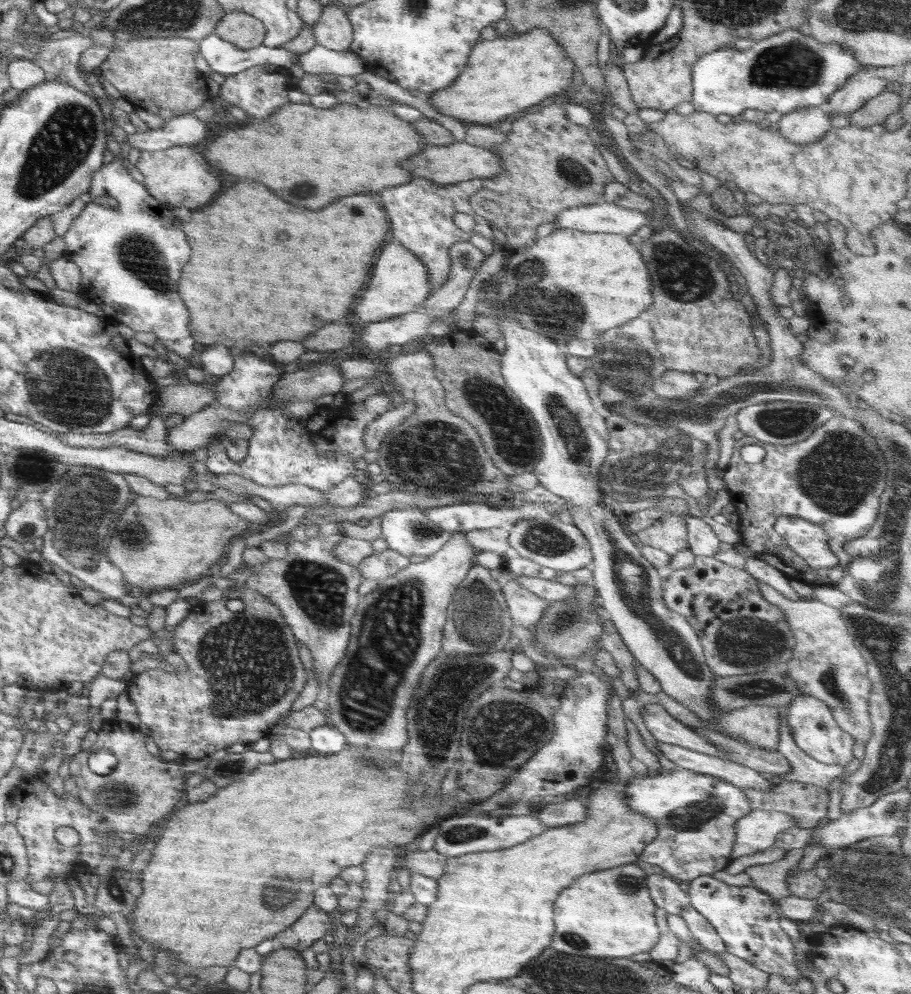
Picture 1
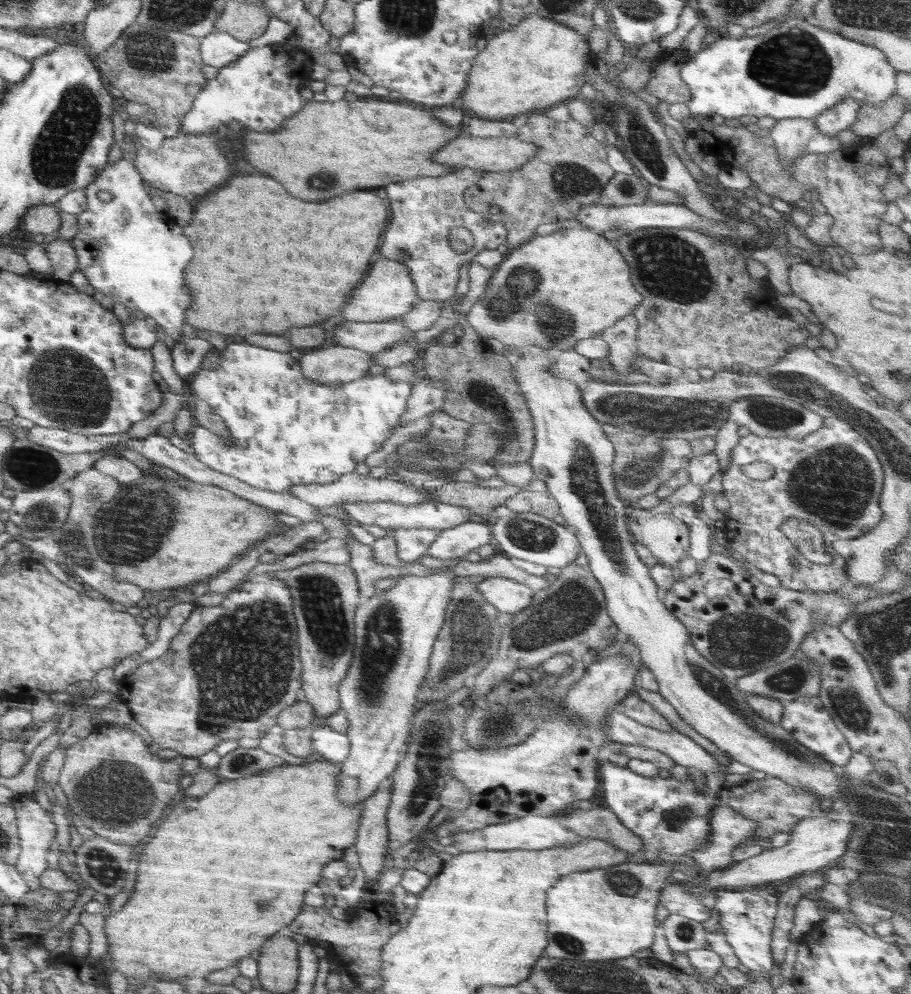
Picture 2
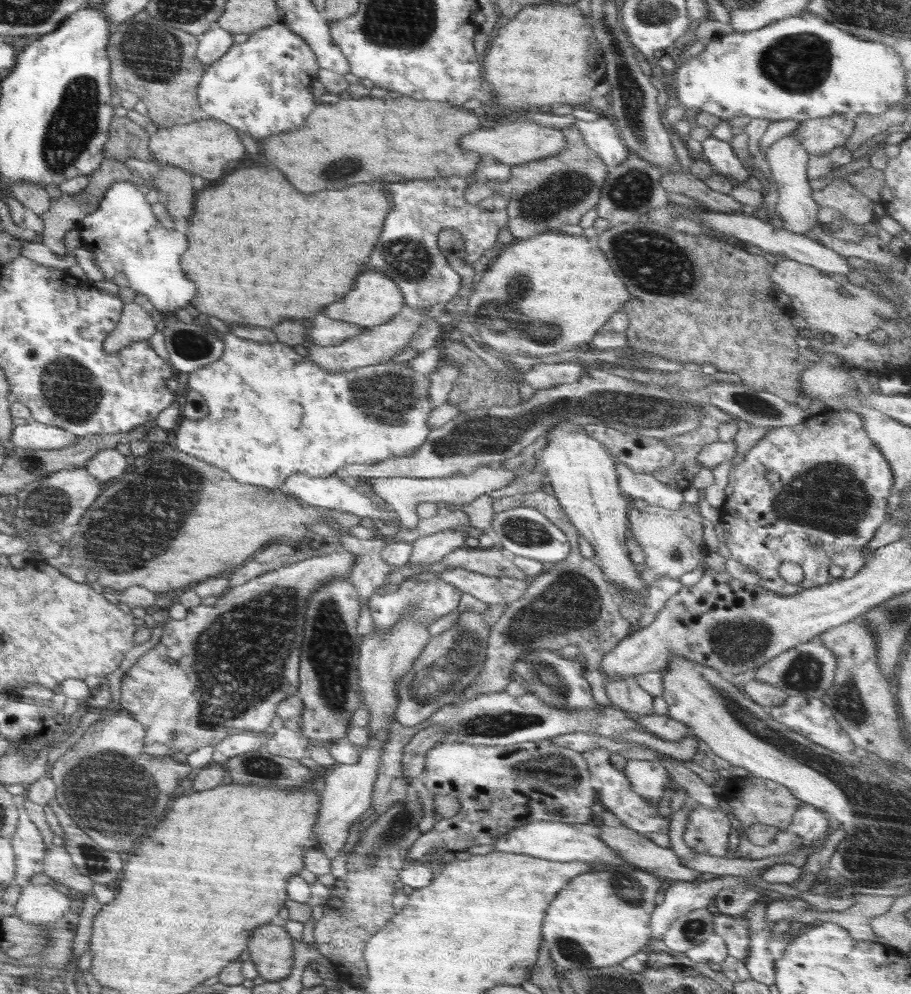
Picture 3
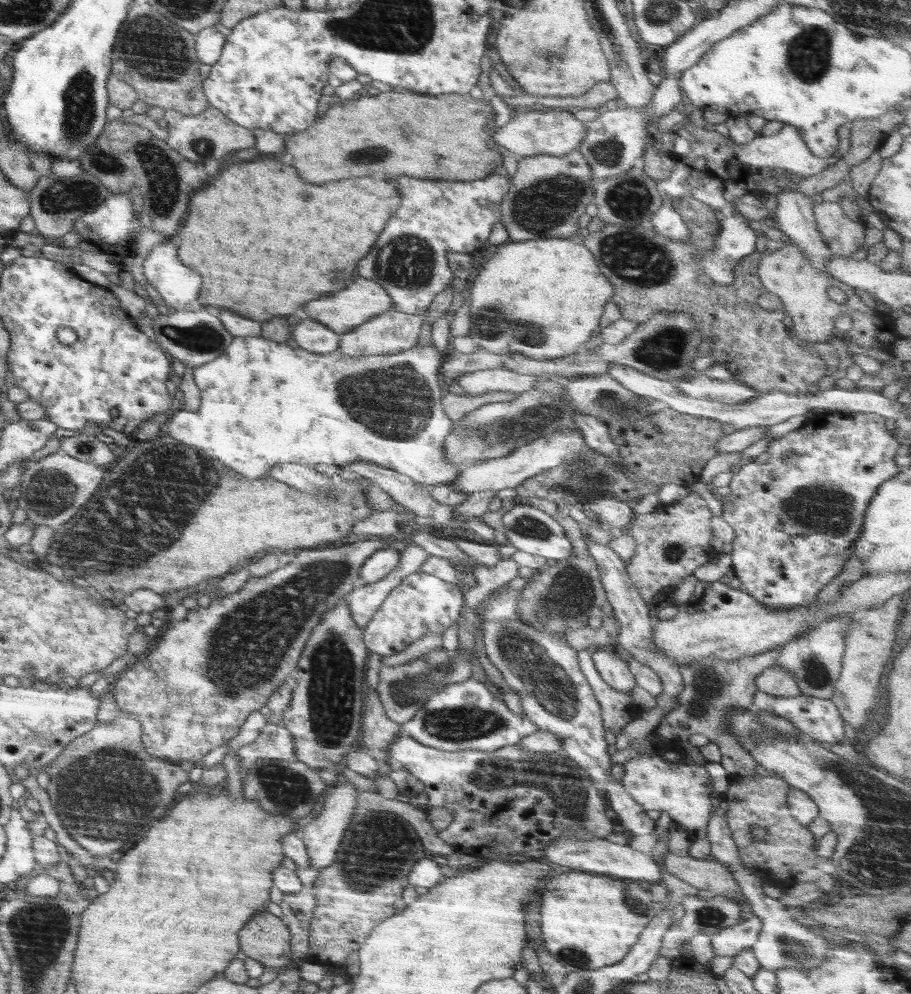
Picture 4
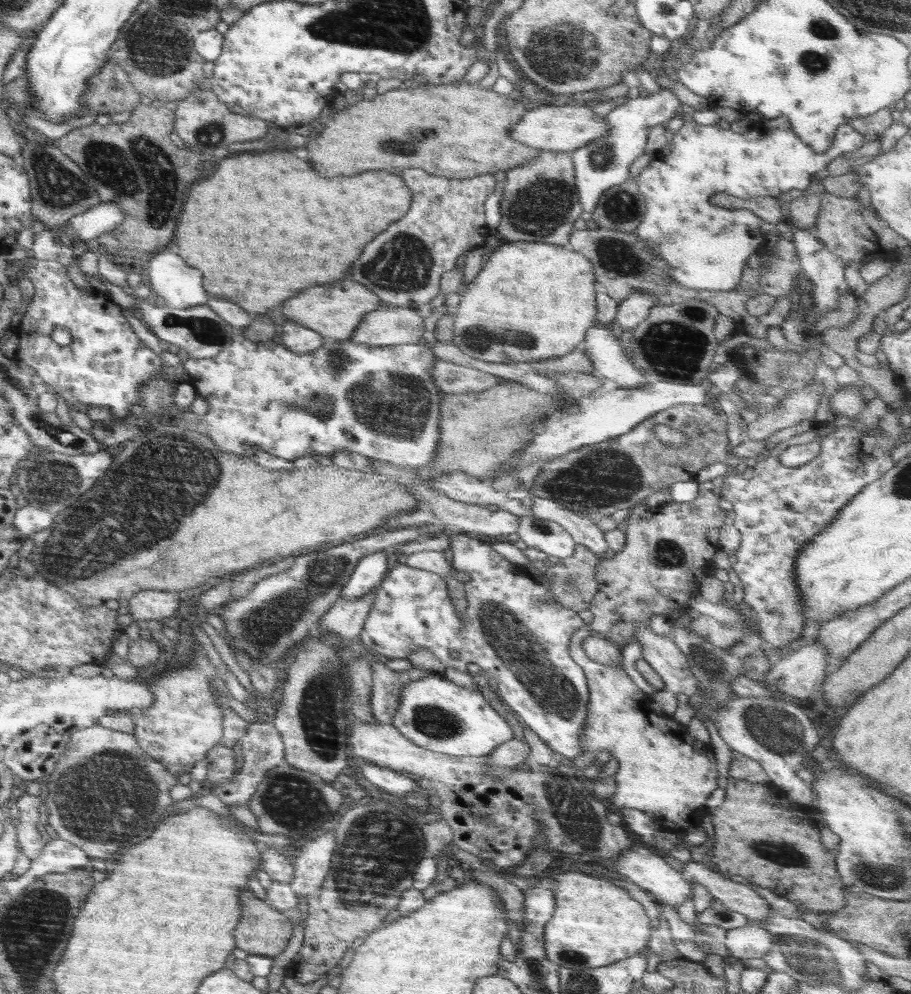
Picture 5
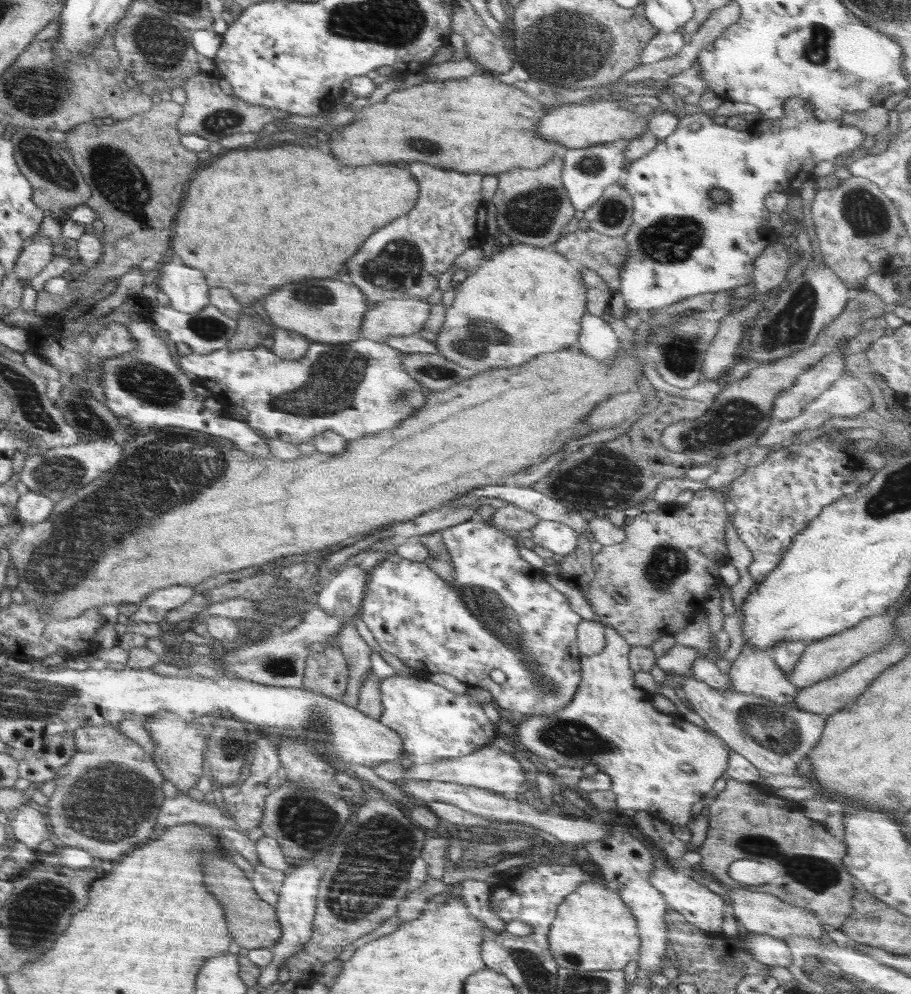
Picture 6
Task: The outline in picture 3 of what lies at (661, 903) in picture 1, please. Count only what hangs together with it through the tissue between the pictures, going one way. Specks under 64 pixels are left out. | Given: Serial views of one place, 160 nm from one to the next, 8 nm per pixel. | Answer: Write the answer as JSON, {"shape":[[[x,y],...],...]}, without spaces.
{"shape":[[[716,912],[713,916],[713,933],[726,943],[729,956],[746,964],[750,952],[750,931],[733,917]]]}

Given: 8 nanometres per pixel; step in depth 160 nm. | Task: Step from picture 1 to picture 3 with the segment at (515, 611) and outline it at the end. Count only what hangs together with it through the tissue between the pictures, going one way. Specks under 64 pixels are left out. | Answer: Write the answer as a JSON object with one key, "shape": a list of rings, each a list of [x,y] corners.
{"shape":[[[445,568],[436,574],[445,583],[456,586],[461,593],[470,594],[487,605],[512,605],[526,593],[529,585],[529,581],[519,578],[491,577],[463,568]]]}

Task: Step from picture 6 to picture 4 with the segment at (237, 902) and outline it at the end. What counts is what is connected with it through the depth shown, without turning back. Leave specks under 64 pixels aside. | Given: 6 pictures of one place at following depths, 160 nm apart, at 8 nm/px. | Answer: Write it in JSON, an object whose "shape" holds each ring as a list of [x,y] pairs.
{"shape":[[[267,911],[256,913],[238,934],[239,946],[247,958],[256,960],[266,970],[280,971],[291,962],[291,935],[282,919]]]}

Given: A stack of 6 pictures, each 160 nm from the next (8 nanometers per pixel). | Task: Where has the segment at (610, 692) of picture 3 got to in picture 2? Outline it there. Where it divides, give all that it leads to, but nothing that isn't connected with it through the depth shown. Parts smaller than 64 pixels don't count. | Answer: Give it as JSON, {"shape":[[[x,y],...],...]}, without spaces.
{"shape":[[[633,689],[619,702],[617,709],[644,726],[650,726],[662,732],[674,730],[671,724],[657,710],[654,710],[653,706],[633,692]]]}

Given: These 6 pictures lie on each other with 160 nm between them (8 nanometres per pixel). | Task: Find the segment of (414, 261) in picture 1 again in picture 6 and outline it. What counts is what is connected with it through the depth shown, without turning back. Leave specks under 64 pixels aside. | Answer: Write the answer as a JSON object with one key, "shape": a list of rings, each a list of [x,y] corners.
{"shape":[[[306,278],[302,282],[280,286],[274,294],[266,296],[264,308],[270,314],[273,327],[293,330],[311,342],[340,344],[360,338],[361,324],[369,309],[364,293],[357,286],[346,286],[340,280]]]}

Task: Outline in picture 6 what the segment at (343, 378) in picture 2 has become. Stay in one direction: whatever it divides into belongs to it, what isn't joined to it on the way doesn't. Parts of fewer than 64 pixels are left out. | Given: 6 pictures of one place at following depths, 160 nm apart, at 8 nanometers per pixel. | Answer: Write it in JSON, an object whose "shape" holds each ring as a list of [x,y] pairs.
{"shape":[[[426,299],[377,302],[364,315],[360,336],[378,342],[391,336],[416,335],[430,316]]]}

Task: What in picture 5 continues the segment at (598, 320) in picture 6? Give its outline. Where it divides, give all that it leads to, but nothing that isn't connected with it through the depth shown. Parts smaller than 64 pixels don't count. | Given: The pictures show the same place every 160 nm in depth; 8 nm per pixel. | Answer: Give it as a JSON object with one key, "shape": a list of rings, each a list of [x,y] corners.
{"shape":[[[595,324],[587,330],[580,345],[592,361],[596,374],[614,380],[619,387],[634,388],[646,385],[650,378],[642,375],[623,351],[621,340],[610,332],[610,327]]]}

